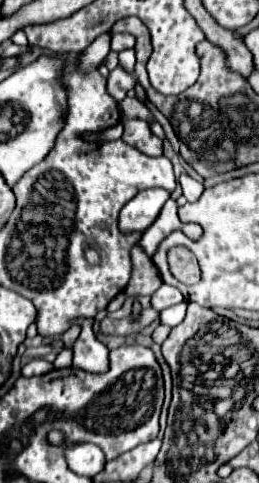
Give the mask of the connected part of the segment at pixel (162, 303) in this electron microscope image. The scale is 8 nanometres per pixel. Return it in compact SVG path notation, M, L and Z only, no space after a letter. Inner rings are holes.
M161 285L151 297L151 307L155 311L163 311L163 309L167 309L171 305L177 305L179 301L183 301L183 295L179 293L179 289L175 289L171 285Z

